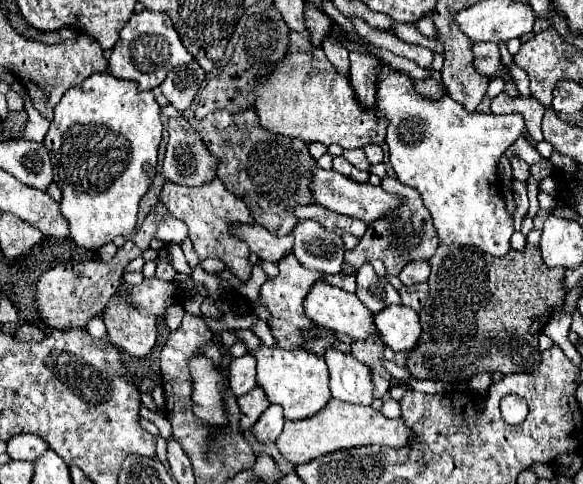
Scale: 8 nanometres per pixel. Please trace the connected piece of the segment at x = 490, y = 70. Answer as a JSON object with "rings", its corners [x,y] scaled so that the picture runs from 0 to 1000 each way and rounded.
{"rings":[[[828,87],[828,91],[811,91],[811,112],[815,112],[815,145],[822,153],[835,153],[839,161],[849,161],[863,145],[859,112],[852,91]]]}

